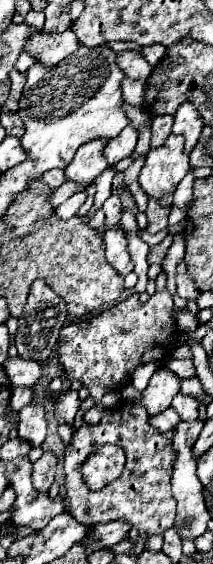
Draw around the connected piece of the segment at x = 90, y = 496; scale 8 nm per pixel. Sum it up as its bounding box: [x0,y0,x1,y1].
[62,401,176,535]

